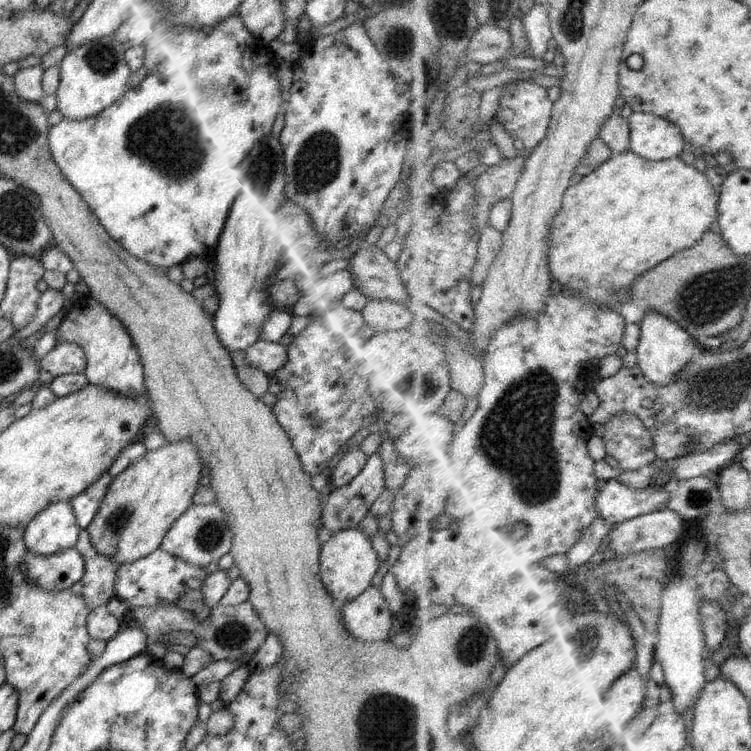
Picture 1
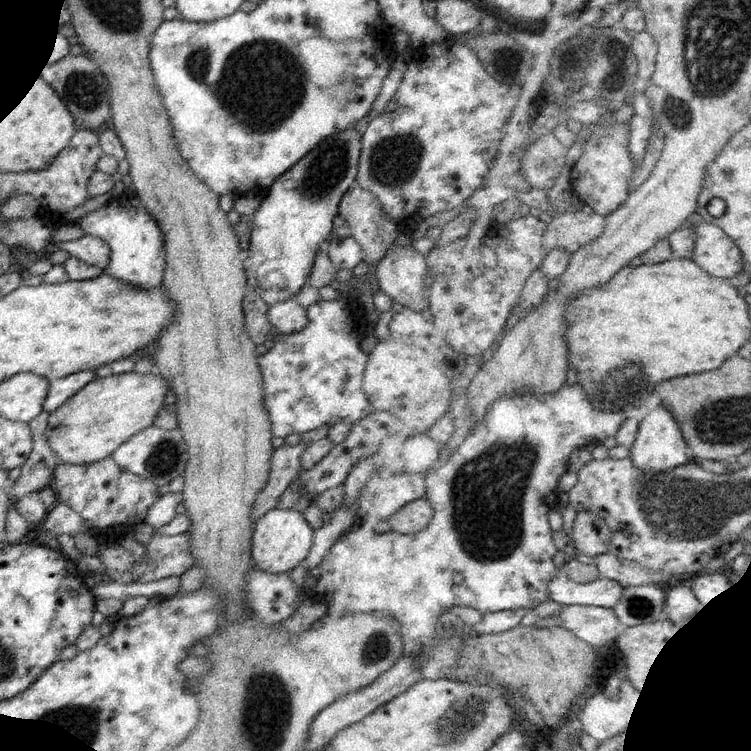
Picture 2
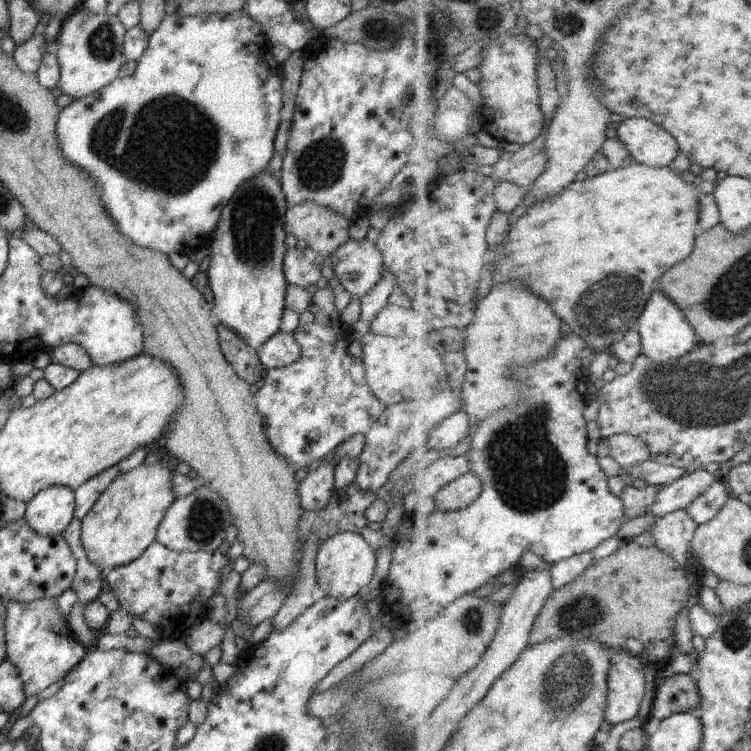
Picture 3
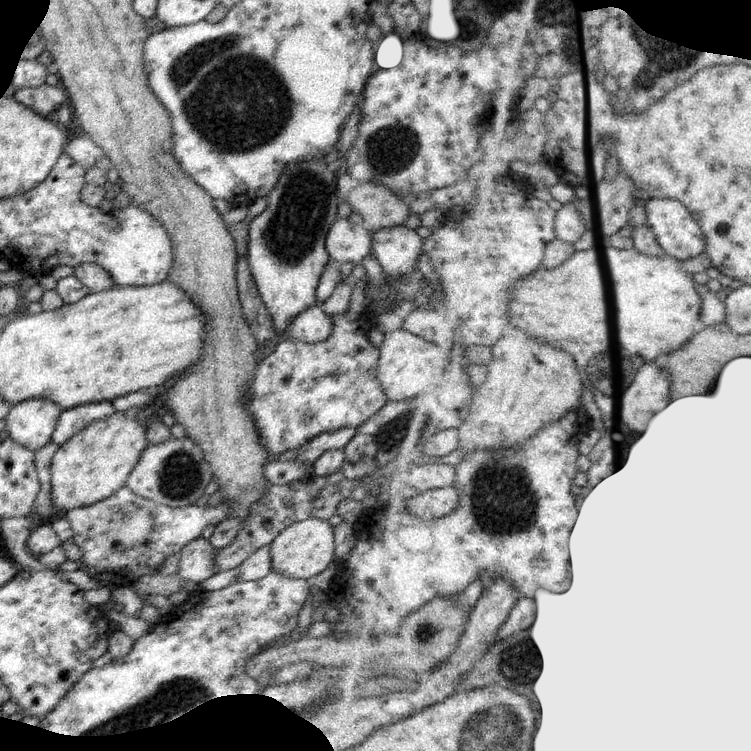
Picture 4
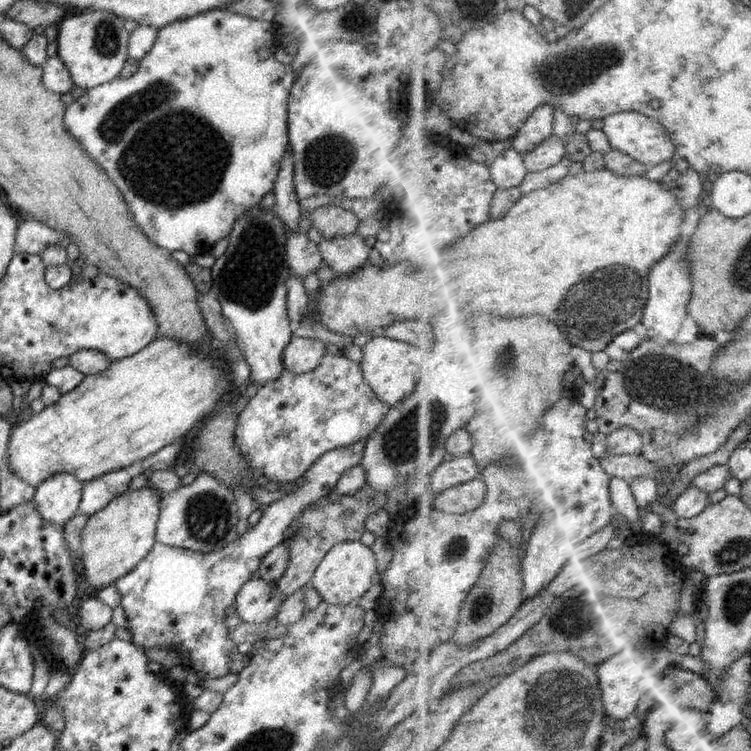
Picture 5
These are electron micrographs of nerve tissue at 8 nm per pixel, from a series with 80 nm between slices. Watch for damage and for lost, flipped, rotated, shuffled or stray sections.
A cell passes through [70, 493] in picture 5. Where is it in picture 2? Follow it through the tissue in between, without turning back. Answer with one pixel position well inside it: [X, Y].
[21, 397]

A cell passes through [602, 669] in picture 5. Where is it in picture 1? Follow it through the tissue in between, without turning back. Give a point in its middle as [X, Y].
[624, 703]

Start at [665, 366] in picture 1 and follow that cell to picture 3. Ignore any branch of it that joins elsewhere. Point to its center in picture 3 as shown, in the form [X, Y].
[667, 334]

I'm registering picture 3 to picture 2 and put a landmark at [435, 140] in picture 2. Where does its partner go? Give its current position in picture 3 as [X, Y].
[350, 134]

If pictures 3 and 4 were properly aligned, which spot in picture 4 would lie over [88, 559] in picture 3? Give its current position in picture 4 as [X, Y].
[53, 489]

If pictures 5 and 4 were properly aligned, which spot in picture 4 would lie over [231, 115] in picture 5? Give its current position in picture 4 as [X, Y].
[304, 78]

